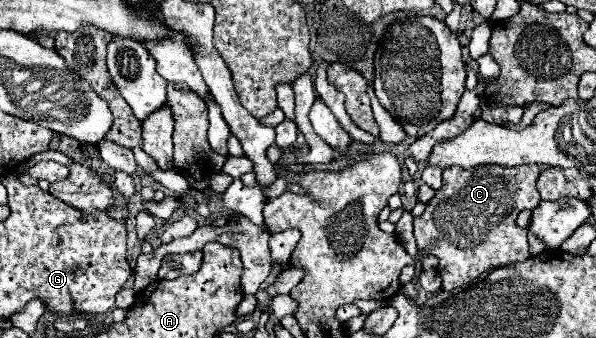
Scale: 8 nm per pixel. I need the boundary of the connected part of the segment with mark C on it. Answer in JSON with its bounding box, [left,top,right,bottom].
[413,164,541,290]

